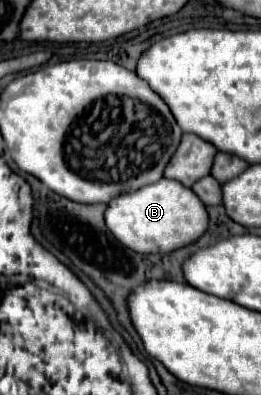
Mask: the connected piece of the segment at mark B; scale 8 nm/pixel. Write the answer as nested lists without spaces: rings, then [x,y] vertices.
[[[161,178],[135,192],[125,192],[113,198],[105,210],[105,224],[115,238],[127,248],[141,254],[167,254],[185,244],[195,242],[207,230],[207,212],[197,194],[181,186],[177,180]]]

